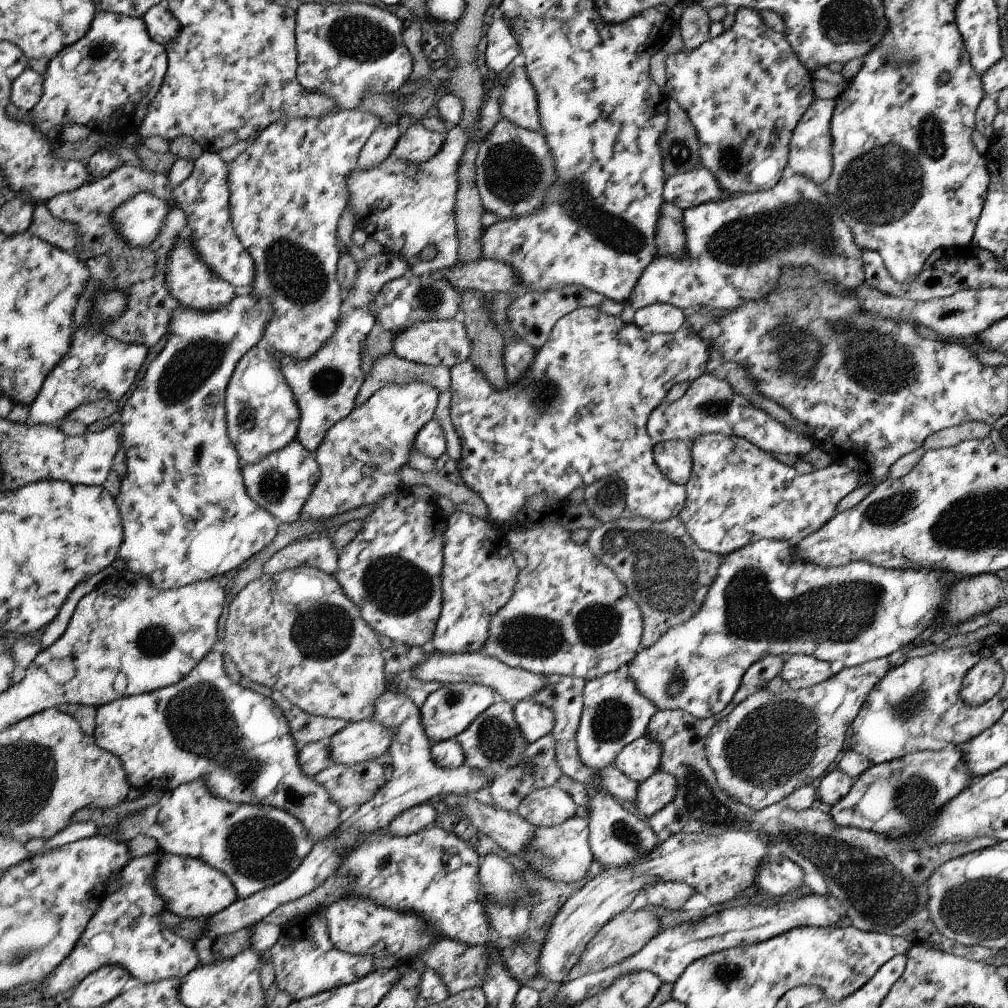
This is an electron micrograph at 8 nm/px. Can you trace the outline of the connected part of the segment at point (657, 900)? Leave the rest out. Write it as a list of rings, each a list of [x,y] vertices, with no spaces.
[[[659,880],[656,884],[648,884],[643,891],[648,898],[649,907],[663,906],[667,911],[682,910],[690,896],[696,894],[688,884]]]

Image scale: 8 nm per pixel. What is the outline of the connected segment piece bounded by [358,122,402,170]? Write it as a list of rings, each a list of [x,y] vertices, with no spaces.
[[[380,123],[359,155],[358,170],[379,167],[395,150],[402,134],[399,124]]]

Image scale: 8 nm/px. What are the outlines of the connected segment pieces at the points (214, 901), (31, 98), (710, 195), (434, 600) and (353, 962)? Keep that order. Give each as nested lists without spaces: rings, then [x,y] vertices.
[[[157,852],[163,857],[157,873],[156,888],[167,902],[167,911],[180,918],[209,919],[218,912],[224,911],[235,903],[239,894],[236,893],[234,882],[226,873],[208,865],[206,861],[177,856],[171,853]]]
[[[31,67],[20,76],[19,80],[16,80],[12,100],[21,113],[33,111],[42,102],[46,92],[46,80],[43,74]]]
[[[704,167],[670,176],[666,180],[663,197],[670,204],[676,204],[682,211],[710,200],[729,198],[728,194],[720,188],[718,180],[712,176],[712,172]]]
[[[401,487],[396,488],[396,492],[389,496],[384,496],[383,500],[374,504],[372,514],[362,520],[362,530],[352,538],[345,548],[338,551],[338,570],[334,574],[336,580],[342,586],[344,593],[355,602],[362,610],[364,621],[380,635],[387,636],[394,643],[407,645],[408,647],[423,647],[427,642],[434,639],[435,628],[438,626],[439,617],[442,615],[443,609],[443,568],[445,567],[445,548],[446,548],[446,532],[448,527],[447,516],[444,511],[436,504],[435,500],[426,502],[421,498],[416,498],[411,494],[410,490]]]
[[[323,909],[311,910],[305,915],[296,917],[292,922],[299,924],[303,932],[292,932],[286,928],[278,930],[272,948],[264,952],[264,962],[272,962],[274,966],[278,991],[288,992],[294,1001],[344,987],[376,971],[376,968],[373,968],[374,959],[349,954],[335,948],[327,932],[327,924],[324,924],[326,920]]]

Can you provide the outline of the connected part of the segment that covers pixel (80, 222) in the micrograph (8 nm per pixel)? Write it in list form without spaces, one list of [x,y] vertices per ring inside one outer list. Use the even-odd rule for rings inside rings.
[[[123,164],[111,175],[98,181],[91,180],[79,191],[56,196],[48,202],[56,218],[62,218],[64,222],[78,226],[80,246],[76,248],[75,253],[85,258],[85,264],[91,270],[87,291],[80,296],[80,303],[76,308],[76,331],[80,328],[96,328],[106,332],[115,340],[125,344],[144,344],[146,348],[160,342],[160,338],[166,332],[171,332],[173,315],[180,310],[181,305],[168,288],[168,262],[171,260],[176,244],[179,243],[181,234],[187,231],[187,214],[181,208],[172,208],[167,224],[159,232],[155,242],[148,248],[134,248],[120,238],[112,220],[112,212],[116,211],[116,206],[124,204],[126,200],[134,198],[140,192],[152,192],[156,196],[163,197],[164,200],[170,200],[172,190],[171,182],[164,174]],[[104,290],[124,292],[124,296],[127,296],[126,310],[118,318],[108,322],[96,320],[96,294]]]

